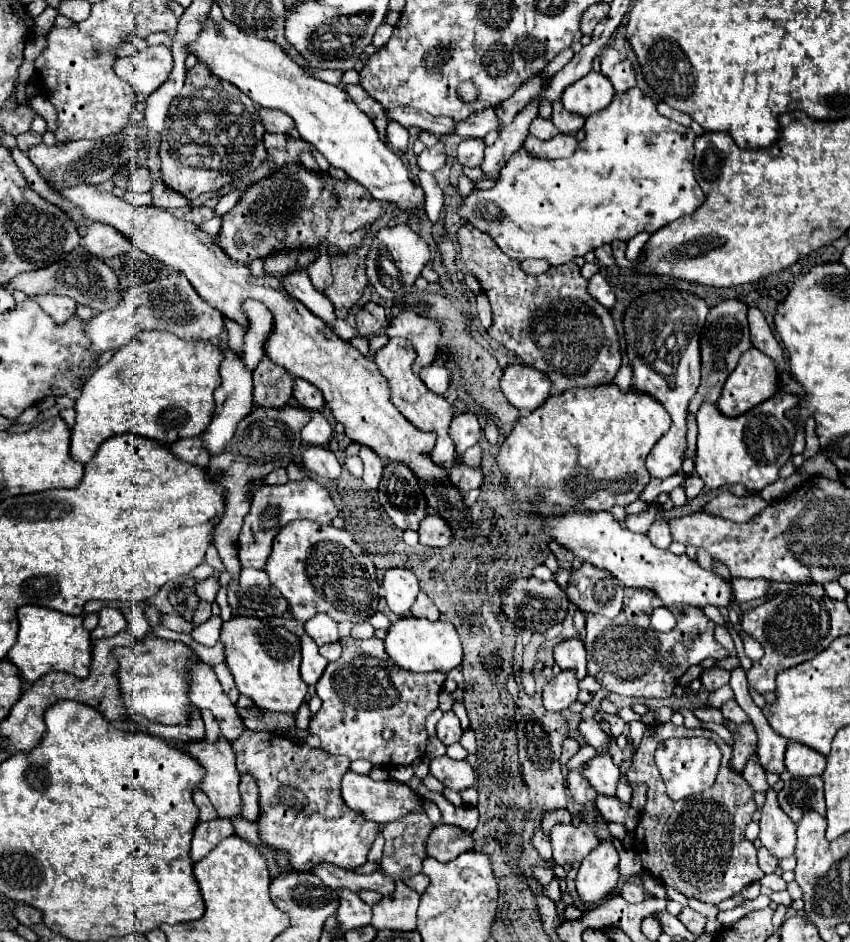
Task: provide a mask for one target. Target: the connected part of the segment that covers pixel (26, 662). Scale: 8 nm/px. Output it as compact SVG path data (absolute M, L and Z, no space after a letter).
M20 606L18 608L18 640L10 648L8 658L18 666L20 676L28 682L36 682L40 676L58 670L78 678L86 678L92 662L90 632L82 626L82 616L70 616L42 606Z

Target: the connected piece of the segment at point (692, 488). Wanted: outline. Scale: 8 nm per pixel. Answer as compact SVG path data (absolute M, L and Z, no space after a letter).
M692 474L690 478L684 480L684 488L686 488L686 496L688 496L688 500L694 500L696 496L702 494L704 484L702 484L702 480L700 480L698 474Z

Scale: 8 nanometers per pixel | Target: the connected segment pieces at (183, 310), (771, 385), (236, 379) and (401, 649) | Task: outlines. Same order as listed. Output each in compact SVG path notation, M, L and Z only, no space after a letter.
M174 274L154 282L144 282L128 288L116 308L104 310L84 324L84 334L90 340L90 350L96 356L112 350L118 352L142 330L166 330L184 340L210 340L214 342L224 330L224 316L210 304L206 304L192 284L182 276Z
M756 348L742 354L738 368L728 376L718 410L724 416L742 416L756 404L768 400L776 392L776 366L774 360Z
M226 350L224 356L226 356L226 360L224 360L224 364L220 368L222 384L214 392L214 400L216 400L218 410L214 412L208 428L202 432L202 440L204 440L204 446L208 448L210 456L218 456L218 454L224 452L226 444L234 438L238 422L244 420L254 410L254 404L252 404L252 374L246 372L246 366L242 364L242 358L236 356L234 352Z
M414 616L398 618L388 628L388 634L384 638L384 648L386 648L386 654L392 658L392 662L398 664L398 668L408 672L438 670L446 674L448 670L458 668L462 662L462 644L460 644L458 632L450 622L442 622L442 620L430 622Z

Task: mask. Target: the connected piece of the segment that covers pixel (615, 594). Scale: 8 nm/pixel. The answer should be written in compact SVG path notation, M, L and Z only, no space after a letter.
M590 564L572 572L566 594L584 614L602 614L606 618L616 618L624 604L624 586L610 572L590 568Z

